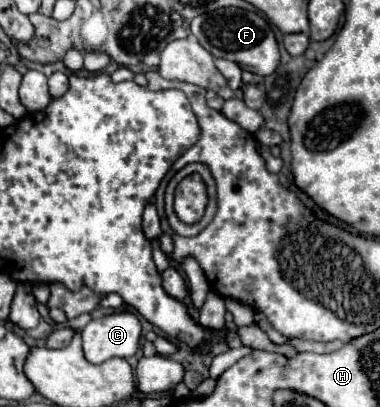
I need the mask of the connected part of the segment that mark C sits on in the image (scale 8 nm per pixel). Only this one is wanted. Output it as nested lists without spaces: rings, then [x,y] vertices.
[[[111,313],[91,319],[83,335],[83,353],[89,363],[103,363],[113,357],[131,357],[139,349],[141,323],[135,313]]]

